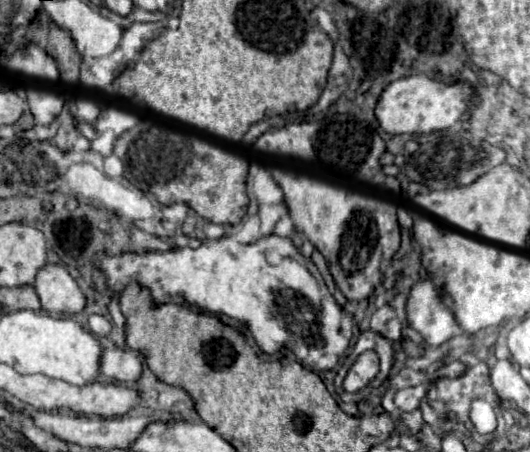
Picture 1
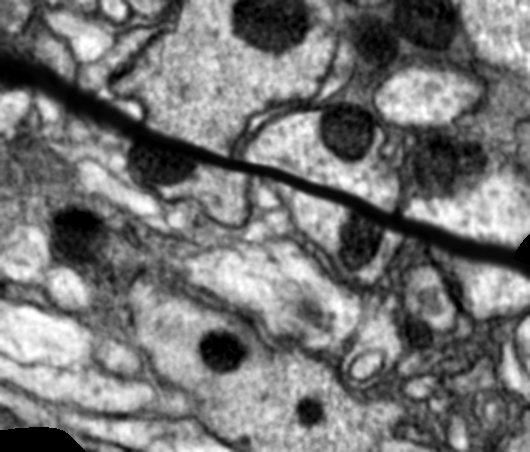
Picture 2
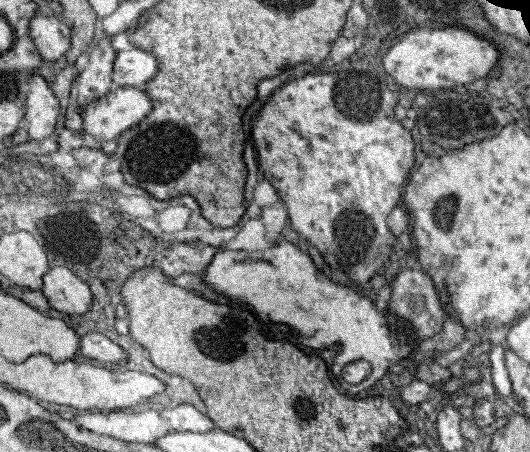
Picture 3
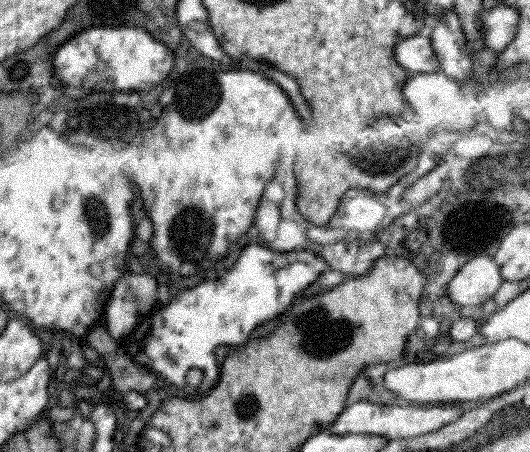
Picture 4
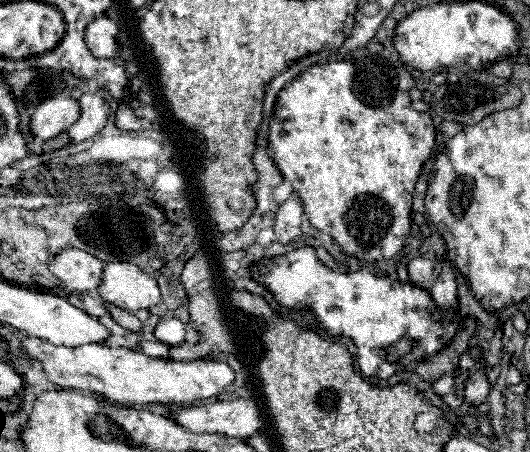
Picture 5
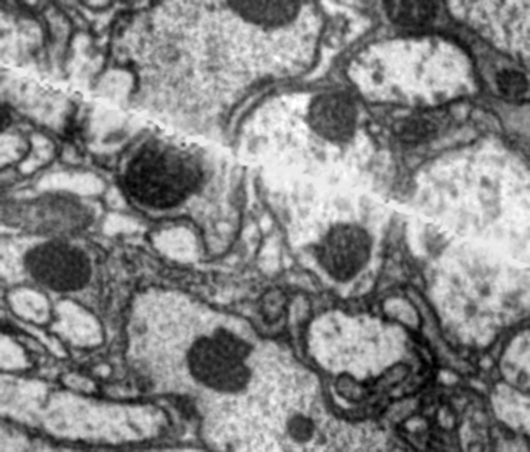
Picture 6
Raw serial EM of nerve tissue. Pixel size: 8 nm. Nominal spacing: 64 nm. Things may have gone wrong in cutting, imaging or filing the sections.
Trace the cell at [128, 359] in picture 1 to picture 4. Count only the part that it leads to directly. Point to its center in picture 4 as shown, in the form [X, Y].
[462, 330]

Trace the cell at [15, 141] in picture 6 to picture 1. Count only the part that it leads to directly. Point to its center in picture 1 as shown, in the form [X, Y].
[4, 108]

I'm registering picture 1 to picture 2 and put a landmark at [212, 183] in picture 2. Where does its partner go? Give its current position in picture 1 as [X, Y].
[212, 180]

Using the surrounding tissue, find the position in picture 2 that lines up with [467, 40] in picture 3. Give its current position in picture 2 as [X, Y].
[457, 73]

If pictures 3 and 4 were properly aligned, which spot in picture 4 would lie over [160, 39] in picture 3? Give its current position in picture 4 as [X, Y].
[392, 29]

